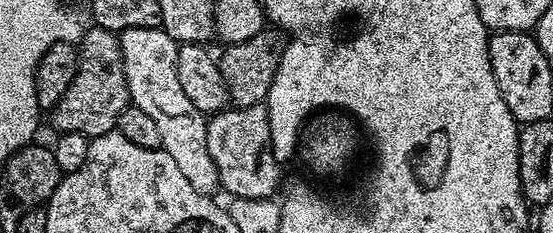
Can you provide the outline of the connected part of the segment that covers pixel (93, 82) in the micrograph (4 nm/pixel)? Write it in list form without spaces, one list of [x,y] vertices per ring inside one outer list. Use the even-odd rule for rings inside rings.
[[[90,25],[79,43],[75,80],[71,80],[67,92],[63,92],[51,111],[54,131],[62,134],[79,132],[90,140],[98,138],[116,130],[119,112],[130,104],[120,37],[107,28]]]

